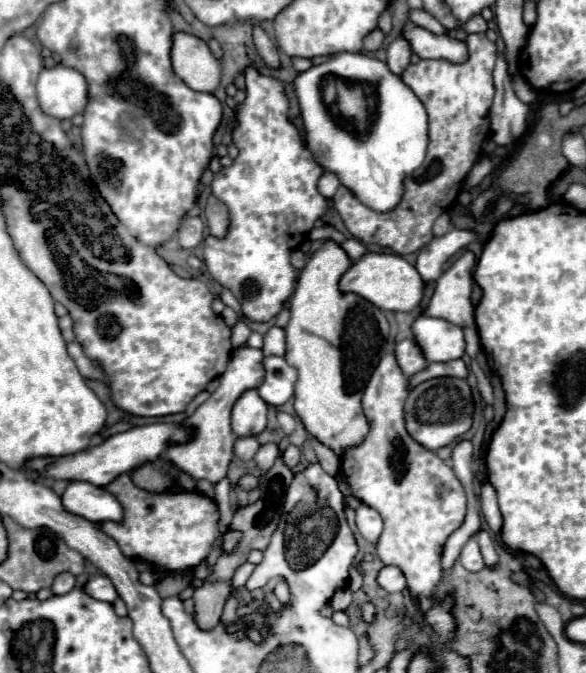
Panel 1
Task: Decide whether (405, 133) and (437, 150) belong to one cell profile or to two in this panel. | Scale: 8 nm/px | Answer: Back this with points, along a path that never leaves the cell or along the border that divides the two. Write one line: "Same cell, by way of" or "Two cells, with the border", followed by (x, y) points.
Two cells, with the border (403, 194), (403, 180), (424, 162), (427, 153), (428, 116), (419, 97), (415, 96), (415, 93), (402, 79)

